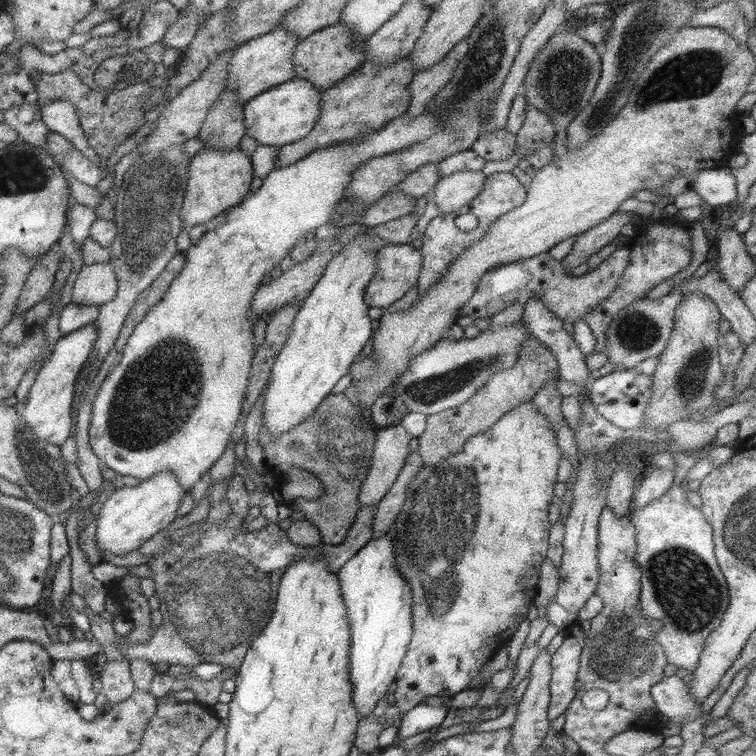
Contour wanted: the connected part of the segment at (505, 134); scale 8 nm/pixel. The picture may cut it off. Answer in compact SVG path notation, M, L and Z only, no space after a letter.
M493 129L491 133L479 135L471 145L471 150L487 160L507 158L515 149L515 137L507 129Z

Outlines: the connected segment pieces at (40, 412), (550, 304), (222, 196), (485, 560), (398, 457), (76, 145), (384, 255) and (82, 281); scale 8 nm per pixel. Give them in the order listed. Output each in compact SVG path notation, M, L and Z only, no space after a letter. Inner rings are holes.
M94 322L59 338L53 345L47 362L43 361L39 367L35 380L25 395L25 401L14 404L17 414L39 442L60 445L71 435L71 426L73 426L71 401L74 394L74 380L83 362L89 358L91 350L95 348L95 340L96 325Z
M624 246L616 248L594 270L579 276L571 276L562 271L560 262L551 258L548 252L541 252L531 258L485 271L471 298L459 308L458 317L491 319L504 308L509 308L513 304L524 305L531 296L537 296L539 302L543 302L545 308L551 310L556 318L572 324L575 320L584 320L585 313L589 313L595 305L599 305L599 302L609 297L628 262L630 262L629 250Z
M235 146L231 150L204 147L199 149L189 158L187 174L184 198L178 213L184 228L207 224L225 210L237 205L250 193L250 185L253 180L251 158L241 152L239 146Z
M532 401L519 402L519 406L511 408L493 424L479 434L471 435L465 441L463 448L447 457L442 462L431 466L422 466L422 469L411 478L411 483L407 484L407 493L403 508L397 513L395 520L390 527L393 536L393 548L395 548L395 561L399 572L407 580L411 588L411 618L413 631L409 639L408 649L396 673L397 685L395 692L395 705L401 713L408 712L411 708L424 702L427 697L453 698L461 690L466 689L473 678L476 678L482 667L489 661L501 646L506 645L511 638L513 631L518 624L526 619L529 612L529 604L534 602L536 595L536 584L540 572L540 564L548 556L548 530L550 528L547 518L547 508L554 498L553 485L557 481L555 473L560 458L563 456L555 432L547 418L535 410Z
M399 422L376 430L367 477L357 493L359 509L377 504L395 482L407 458L409 440L411 436Z
M51 100L51 102L40 106L40 113L42 121L49 131L63 136L76 151L81 152L96 167L99 167L99 157L95 150L87 145L73 104L69 104L67 100Z
M408 244L386 245L374 255L376 265L375 273L371 280L365 285L363 300L368 308L380 308L385 310L395 300L399 300L418 280L421 269L421 252Z
M110 263L83 265L71 286L71 301L99 306L117 293L117 278Z

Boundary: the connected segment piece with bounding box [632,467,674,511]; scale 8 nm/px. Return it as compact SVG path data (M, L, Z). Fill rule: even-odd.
M653 467L653 472L647 477L642 477L635 488L632 500L632 511L639 510L659 498L669 490L670 484L674 481L673 470L666 470L664 468Z

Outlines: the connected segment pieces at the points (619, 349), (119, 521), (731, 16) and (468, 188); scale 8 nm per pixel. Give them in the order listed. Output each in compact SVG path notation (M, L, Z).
M681 292L679 294L667 293L653 300L641 299L614 314L614 318L611 318L606 329L607 347L604 352L607 356L606 362L615 366L613 370L635 368L639 362L649 356L658 356L667 345L672 332L675 305L681 301L681 295Z
M168 471L154 474L151 478L139 480L134 486L117 487L95 509L97 527L95 527L95 542L99 555L107 556L129 555L137 550L145 540L163 530L177 516L176 510L182 497L189 489L181 488L175 480L175 474Z
M722 1L717 5L691 13L689 21L691 27L715 26L735 38L739 44L747 46L747 20L745 12L735 2Z
M467 170L440 178L430 196L438 215L455 213L467 205L481 191L485 177L481 171Z

